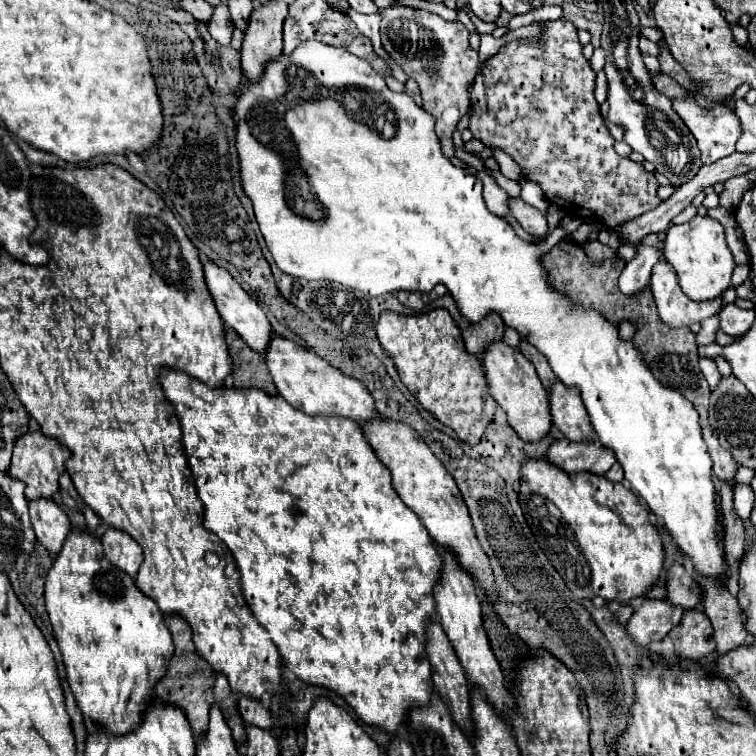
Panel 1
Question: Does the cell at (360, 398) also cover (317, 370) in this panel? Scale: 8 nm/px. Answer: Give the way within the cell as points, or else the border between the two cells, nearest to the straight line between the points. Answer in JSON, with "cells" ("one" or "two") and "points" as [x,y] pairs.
{"cells":"one","points":[[339,382]]}

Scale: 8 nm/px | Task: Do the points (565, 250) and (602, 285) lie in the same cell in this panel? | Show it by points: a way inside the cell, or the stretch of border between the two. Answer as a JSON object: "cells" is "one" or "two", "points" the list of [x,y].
{"cells":"one","points":[[575,272]]}

